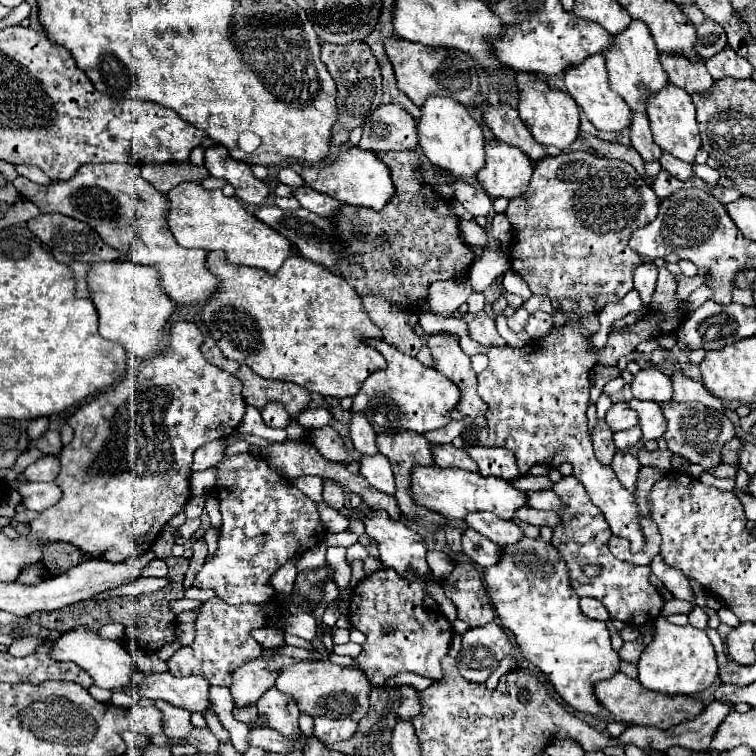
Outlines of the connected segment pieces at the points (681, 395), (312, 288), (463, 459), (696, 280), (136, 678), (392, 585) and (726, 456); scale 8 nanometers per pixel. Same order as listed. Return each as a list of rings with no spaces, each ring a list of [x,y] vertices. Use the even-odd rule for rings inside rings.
[[[674,373],[672,381],[674,381],[672,403],[694,403],[696,401],[696,403],[702,403],[712,409],[724,409],[722,401],[718,397],[714,397],[712,393],[708,393],[708,389],[702,387],[702,383],[696,383],[680,373]]]
[[[224,251],[208,253],[206,267],[220,279],[220,289],[214,299],[204,305],[202,319],[228,359],[246,363],[254,373],[266,379],[292,381],[308,391],[336,399],[354,397],[370,373],[386,367],[382,355],[366,345],[366,339],[382,339],[382,331],[364,311],[362,299],[354,287],[326,267],[296,255],[286,259],[278,275],[268,275],[256,267],[228,263]]]
[[[452,443],[434,445],[432,447],[432,455],[434,455],[434,463],[438,467],[442,467],[442,469],[458,467],[458,469],[466,469],[466,471],[478,473],[478,465],[470,459],[470,455],[464,449],[456,449]]]
[[[666,262],[665,267],[675,276],[678,281],[678,299],[685,301],[688,296],[700,287],[706,281],[704,274],[699,274],[694,277],[686,277],[682,274],[678,264]]]
[[[82,627],[60,635],[58,641],[54,641],[50,657],[58,659],[58,661],[74,661],[78,667],[82,667],[86,673],[90,673],[90,677],[94,679],[94,685],[98,685],[102,689],[110,689],[110,691],[130,689],[132,685],[142,683],[148,677],[134,667],[132,657],[128,655],[128,651],[120,643],[100,639],[96,635],[96,631],[82,629]]]
[[[390,569],[374,571],[352,589],[348,619],[366,635],[362,653],[354,659],[354,663],[362,671],[366,671],[366,675],[370,675],[372,687],[382,687],[394,675],[404,671],[432,677],[436,681],[442,677],[440,661],[448,653],[454,631],[450,621],[442,613],[438,615],[436,611],[426,609],[422,605],[422,599],[422,579],[418,579],[418,583],[410,583]],[[376,605],[384,605],[384,609],[378,609]]]
[[[734,437],[734,441],[728,441],[722,449],[722,461],[726,465],[738,465],[738,449],[740,449],[742,441],[738,437]]]

